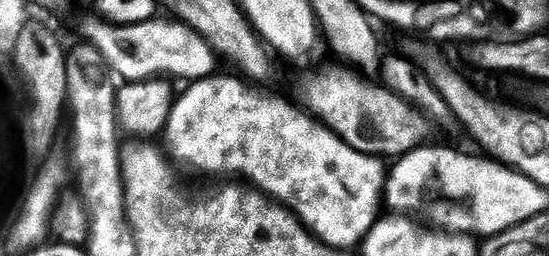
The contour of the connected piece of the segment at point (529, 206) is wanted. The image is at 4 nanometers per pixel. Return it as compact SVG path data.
M422 144L416 150L402 154L396 159L393 171L388 171L383 187L383 202L394 211L397 206L409 206L409 202L417 202L421 198L421 190L425 186L433 186L433 182L441 182L441 190L449 194L449 198L461 198L469 210L477 210L477 214L516 214L520 218L533 218L533 186L531 180L510 167L501 165L496 160L486 157L472 158L469 154L460 154L449 146L428 146Z

